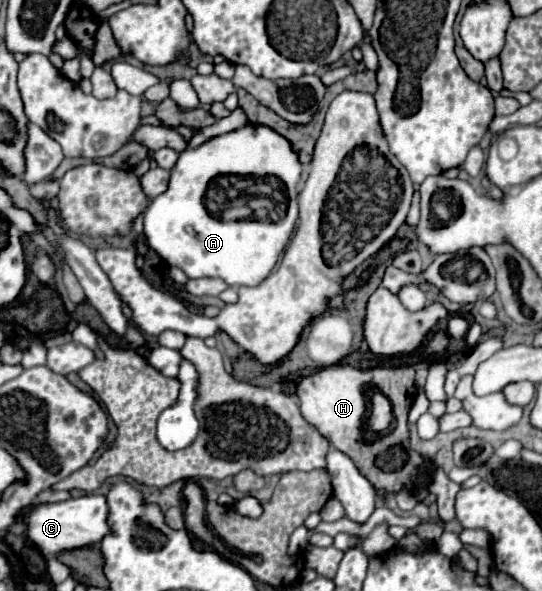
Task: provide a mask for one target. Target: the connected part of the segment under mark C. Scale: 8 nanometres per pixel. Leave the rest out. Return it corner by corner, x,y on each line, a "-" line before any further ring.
84,495
78,499
68,499
60,503
40,505
28,511
24,519
28,523
28,539
40,547
40,551
48,555
62,553
66,549
80,549
82,545
96,545
102,537
114,533
108,525
108,501
104,495

